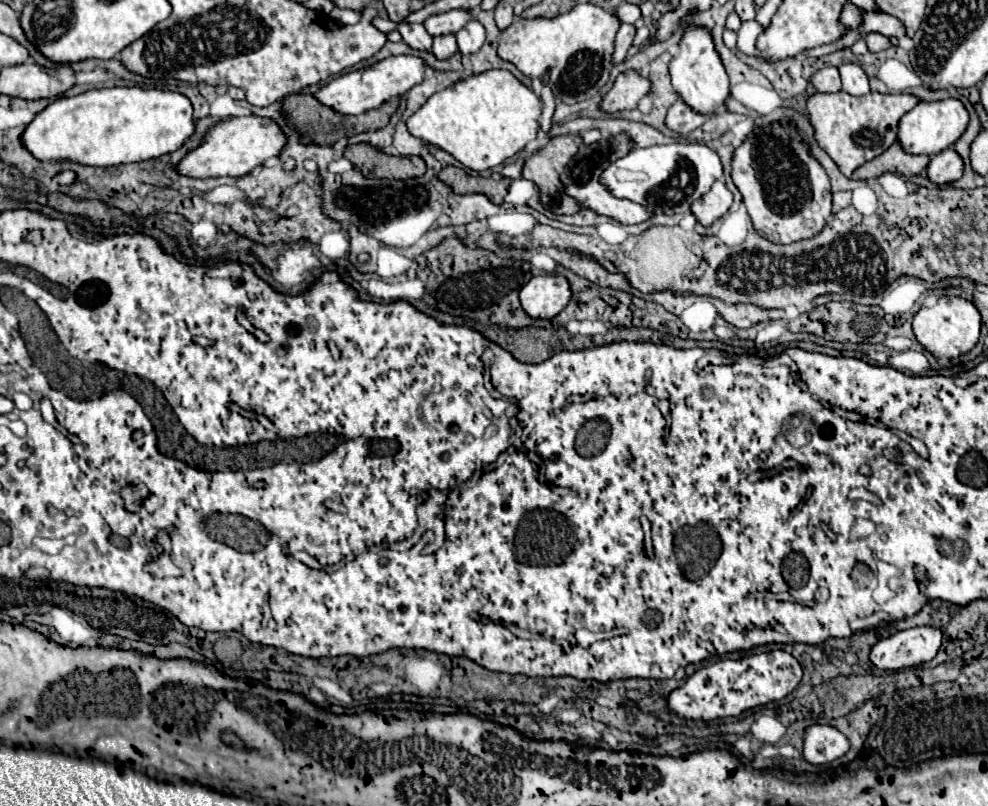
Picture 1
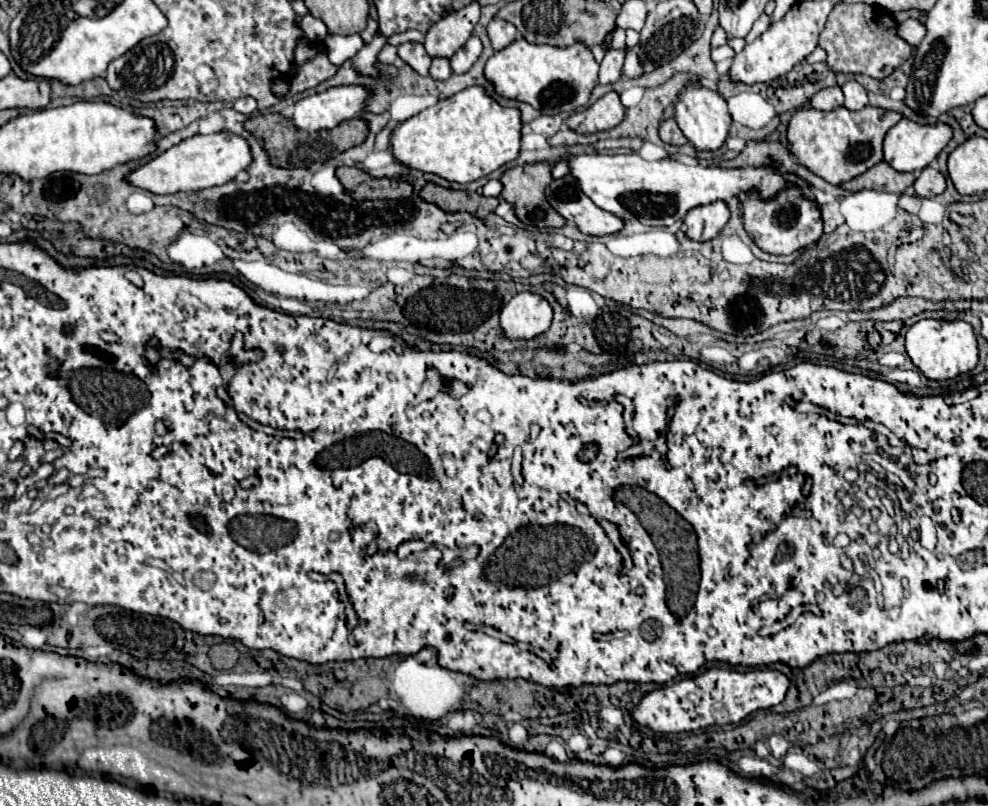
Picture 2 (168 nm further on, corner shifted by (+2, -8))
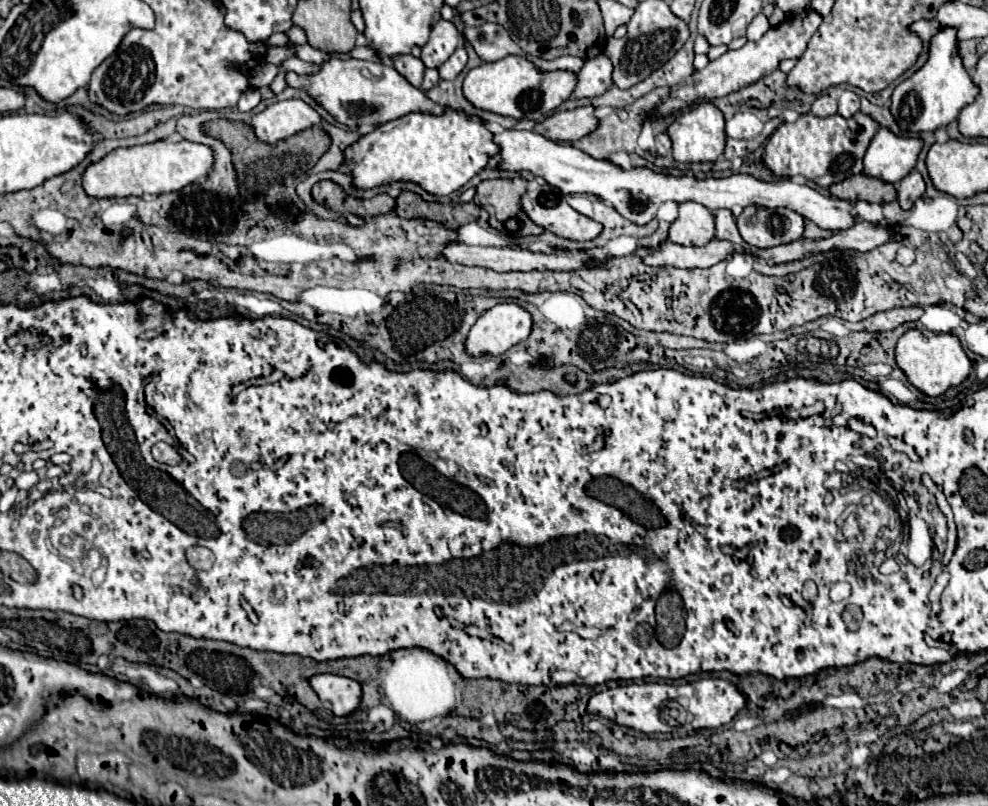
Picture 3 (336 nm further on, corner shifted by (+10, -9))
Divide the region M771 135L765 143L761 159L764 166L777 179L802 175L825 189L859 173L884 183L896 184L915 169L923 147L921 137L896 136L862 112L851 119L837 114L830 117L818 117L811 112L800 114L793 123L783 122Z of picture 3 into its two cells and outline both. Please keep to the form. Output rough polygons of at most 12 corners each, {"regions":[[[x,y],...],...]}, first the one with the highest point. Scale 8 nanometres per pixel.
{"regions":[[[800,114],[765,143],[777,179],[818,187],[863,173],[880,125]],[[880,127],[863,174],[896,184],[915,169],[919,136]]]}

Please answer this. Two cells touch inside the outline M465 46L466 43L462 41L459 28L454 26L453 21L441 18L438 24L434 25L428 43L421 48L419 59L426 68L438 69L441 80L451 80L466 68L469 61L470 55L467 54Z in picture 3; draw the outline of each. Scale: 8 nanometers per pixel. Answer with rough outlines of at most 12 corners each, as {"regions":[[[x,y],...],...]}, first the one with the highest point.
{"regions":[[[453,21],[434,25],[419,59],[438,69],[450,59],[462,38]],[[460,42],[450,59],[438,68],[441,80],[454,79],[470,55]]]}

